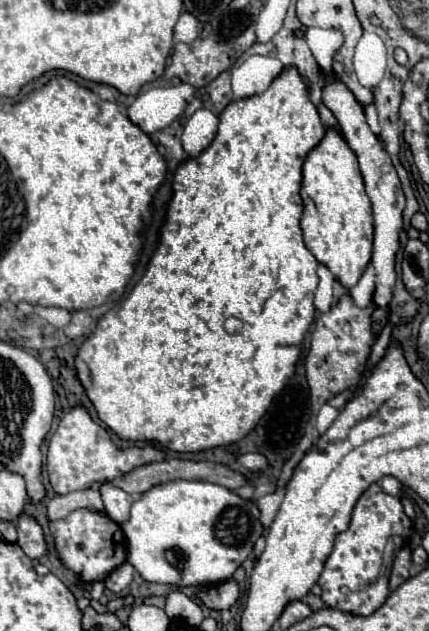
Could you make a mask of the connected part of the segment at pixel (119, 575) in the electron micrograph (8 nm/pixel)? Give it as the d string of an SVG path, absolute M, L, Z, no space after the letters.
M128 562L120 564L106 578L106 588L110 592L122 592L122 590L126 590L126 586L130 586L130 582L132 582L132 574L134 574L134 568Z

